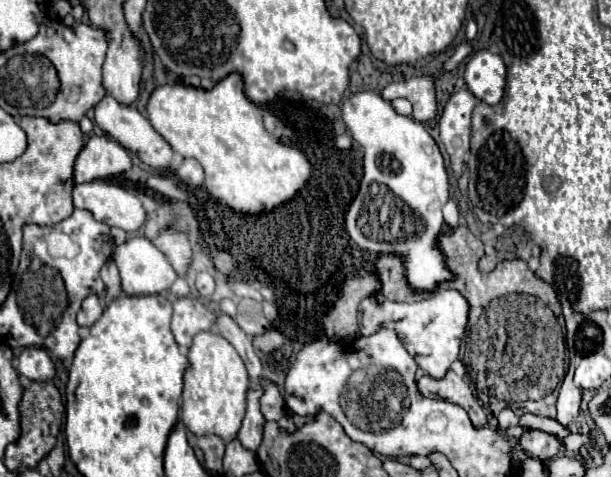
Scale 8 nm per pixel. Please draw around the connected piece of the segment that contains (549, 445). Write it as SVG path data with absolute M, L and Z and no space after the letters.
M526 431L520 437L520 447L532 457L540 461L548 461L558 455L562 443L558 441L556 435L550 435L546 431Z

